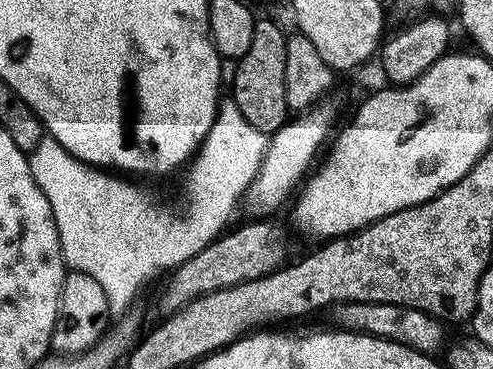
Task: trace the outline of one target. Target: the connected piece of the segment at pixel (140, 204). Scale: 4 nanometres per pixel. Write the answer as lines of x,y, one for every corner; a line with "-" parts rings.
221,98
214,125
210,125
210,133
187,164
188,176
184,179
184,195
188,198
188,212
180,216
167,211
162,204
155,203
151,193
136,184
139,182
121,177
111,170
84,163
51,137
38,141
38,145
28,155
28,164
34,181
38,181
38,189
42,189
42,193
46,193
46,201
50,201
65,264
71,270
86,273
86,277
94,277
94,281
98,281
98,285
102,285
106,293
109,312
120,317
133,310
132,302
135,301
136,294
159,271
167,272
179,267
208,246
233,222
232,210
239,199
243,200
247,196
248,187
260,172
264,154
268,149
268,140
269,136
254,129
254,125
250,125
250,121
242,117
242,109
238,109
232,98

